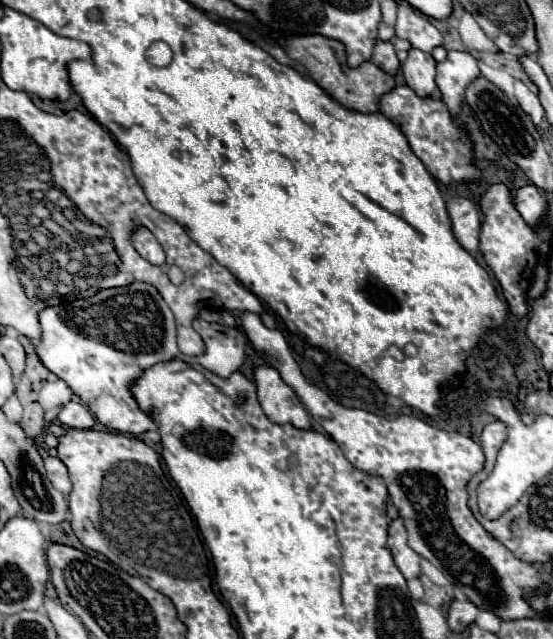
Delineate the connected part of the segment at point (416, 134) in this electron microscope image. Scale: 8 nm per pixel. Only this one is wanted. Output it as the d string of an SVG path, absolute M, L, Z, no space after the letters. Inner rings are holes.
M396 86L392 92L384 94L380 100L380 112L400 126L402 134L406 136L410 150L422 160L426 170L444 184L454 182L468 182L478 180L480 172L472 164L474 146L468 138L468 132L462 130L450 116L446 104L434 98L418 98L416 92L408 86Z

